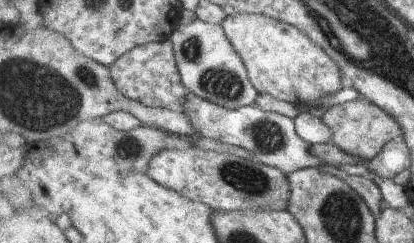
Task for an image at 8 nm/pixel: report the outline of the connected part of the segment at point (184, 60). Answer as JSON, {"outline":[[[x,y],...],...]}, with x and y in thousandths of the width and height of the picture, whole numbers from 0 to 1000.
{"outline":[[[483,74],[449,99],[432,95],[411,165],[423,193],[437,329],[454,374],[556,449],[618,424],[626,370],[609,342],[587,235],[560,185],[536,99],[505,99]]]}

